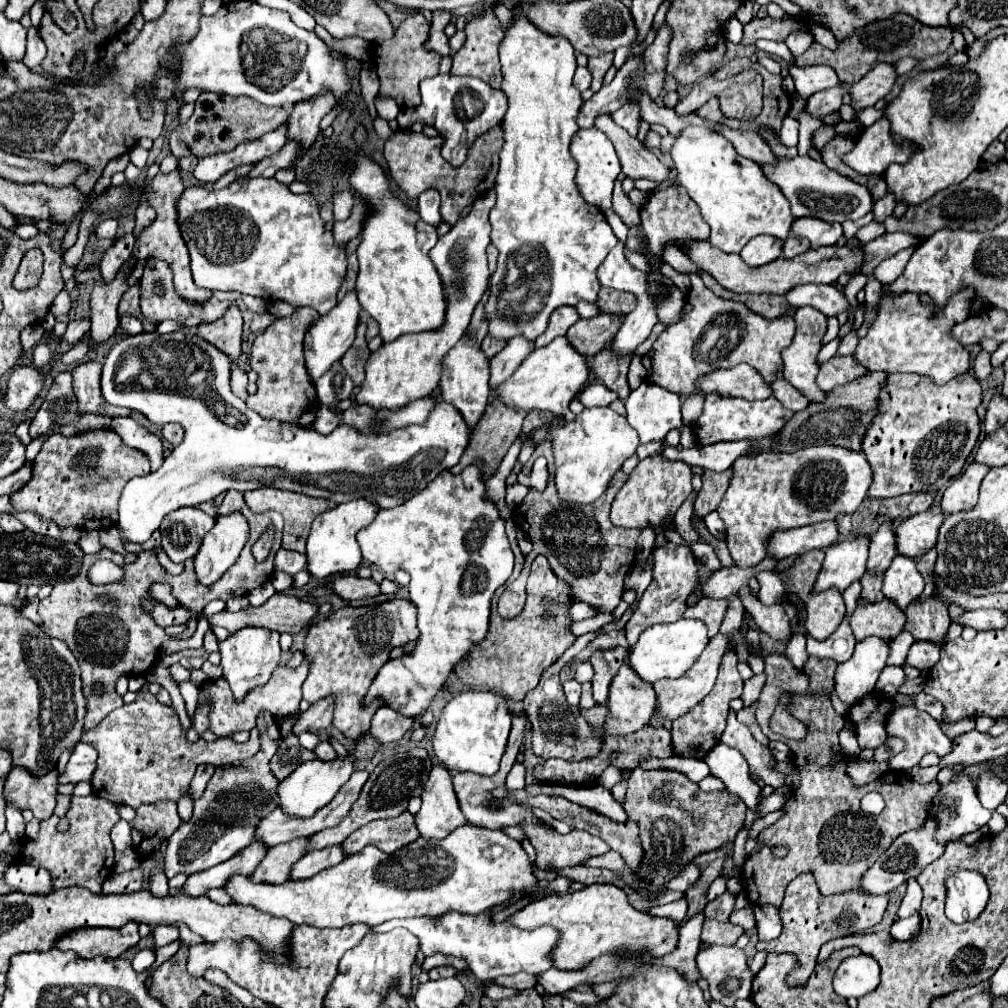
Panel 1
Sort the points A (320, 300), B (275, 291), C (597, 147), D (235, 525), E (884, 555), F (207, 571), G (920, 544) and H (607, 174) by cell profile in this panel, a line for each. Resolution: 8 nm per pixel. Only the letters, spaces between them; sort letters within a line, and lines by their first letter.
A B
C H
D F
E
G

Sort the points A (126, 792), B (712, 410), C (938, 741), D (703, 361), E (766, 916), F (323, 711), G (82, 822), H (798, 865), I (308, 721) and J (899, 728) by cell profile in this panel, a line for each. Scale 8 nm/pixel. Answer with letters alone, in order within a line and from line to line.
A
B
C J
D
E
F I
G
H

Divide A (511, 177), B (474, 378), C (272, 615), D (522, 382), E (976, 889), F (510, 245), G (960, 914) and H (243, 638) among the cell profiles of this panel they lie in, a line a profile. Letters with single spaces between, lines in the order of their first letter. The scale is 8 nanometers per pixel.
A F
B
C
D
E G
H

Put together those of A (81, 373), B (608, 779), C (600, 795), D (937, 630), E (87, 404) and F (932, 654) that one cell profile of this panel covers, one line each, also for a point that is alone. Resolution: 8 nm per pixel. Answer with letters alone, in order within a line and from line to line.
A E
B
C
D
F

